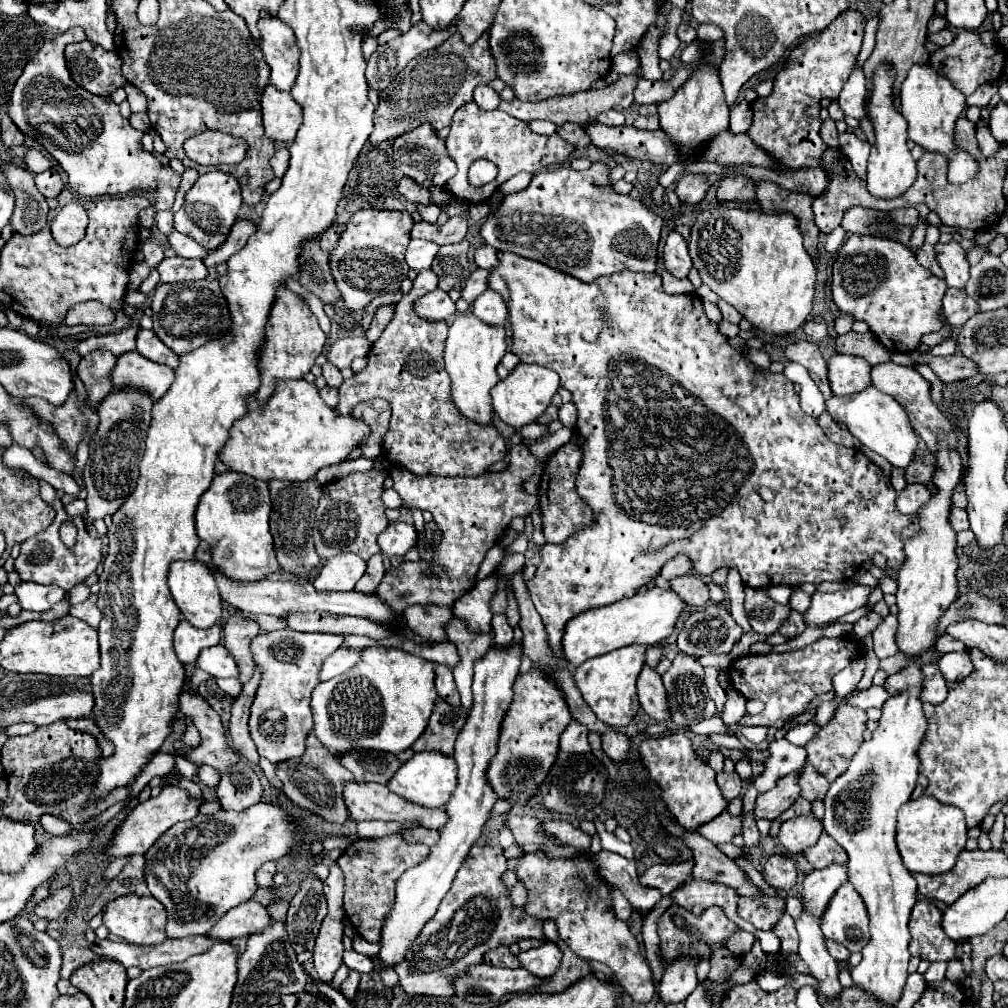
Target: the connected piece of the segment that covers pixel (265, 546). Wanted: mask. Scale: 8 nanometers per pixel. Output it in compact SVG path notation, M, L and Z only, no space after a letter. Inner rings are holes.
M217 473L211 487L201 495L195 513L197 535L211 545L211 567L233 581L261 581L279 573L273 537L269 533L271 499L267 481L259 481L245 473Z

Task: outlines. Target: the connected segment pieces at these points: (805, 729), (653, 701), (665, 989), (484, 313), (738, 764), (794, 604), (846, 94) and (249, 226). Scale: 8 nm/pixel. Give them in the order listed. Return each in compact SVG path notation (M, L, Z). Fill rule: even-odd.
M809 721L807 725L799 725L799 727L791 729L791 731L785 735L785 739L791 741L791 743L795 743L795 745L805 745L817 731L819 731L819 727L815 727L815 723Z
M647 665L643 667L639 679L637 679L637 695L639 695L639 703L645 709L645 713L657 721L657 723L665 723L669 721L669 705L667 705L667 693L663 687L663 681L659 677L657 671L649 669Z
M685 957L677 959L663 975L659 983L659 1001L665 1005L669 1003L681 1003L693 993L693 989L699 985L695 977L695 961Z
M485 289L485 293L481 293L477 301L473 301L473 313L489 325L505 325L507 305L497 291Z
M743 755L743 757L739 757L737 761L735 761L735 771L739 773L739 777L745 781L745 779L751 779L753 775L751 775L751 761Z
M793 591L789 605L791 605L791 609L795 609L795 611L799 611L803 615L805 609L809 609L809 601L811 601L811 595L807 595L803 591Z
M853 69L849 81L843 85L843 91L837 99L847 117L855 117L855 119L865 117L865 111L863 111L865 93L867 93L867 81L865 81L863 71Z
M239 219L239 221L233 225L233 229L231 229L227 241L225 241L217 251L213 251L213 253L209 253L209 255L205 257L205 265L207 265L207 267L215 267L215 265L219 265L219 263L225 263L233 253L237 253L237 251L241 251L241 249L245 247L247 239L249 239L253 233L255 233L255 223L253 223L251 219Z

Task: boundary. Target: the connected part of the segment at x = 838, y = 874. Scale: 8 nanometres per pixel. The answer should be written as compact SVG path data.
M829 865L827 869L813 871L805 875L803 881L803 901L811 909L813 915L821 919L829 899L839 889L841 883L847 881L847 867L845 865Z

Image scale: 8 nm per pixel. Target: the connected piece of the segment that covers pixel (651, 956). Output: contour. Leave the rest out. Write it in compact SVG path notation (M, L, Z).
M663 896L661 901L646 916L642 926L642 939L646 948L646 959L652 971L653 981L658 984L664 973L659 960L659 936L657 933L657 921L659 917L670 907L671 896Z

